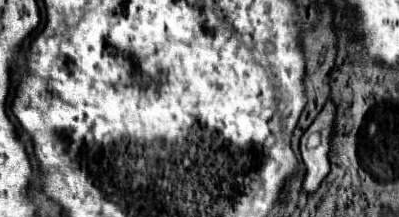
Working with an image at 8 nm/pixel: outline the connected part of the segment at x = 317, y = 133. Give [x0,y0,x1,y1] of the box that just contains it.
[300,101,334,193]

